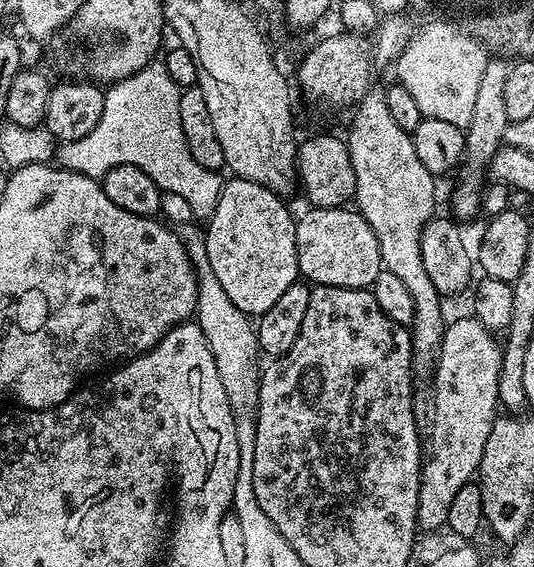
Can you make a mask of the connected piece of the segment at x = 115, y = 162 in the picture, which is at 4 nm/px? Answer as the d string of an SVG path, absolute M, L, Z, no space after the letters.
M155 59L150 62L149 65L144 66L140 71L136 71L131 77L124 79L123 81L115 81L105 90L106 98L104 99L104 111L100 111L100 123L96 124L96 127L92 128L92 131L88 132L88 135L84 135L83 138L76 139L74 142L68 142L66 144L59 144L56 149L56 161L61 168L71 169L78 177L89 177L91 179L100 179L106 172L112 167L120 167L121 165L131 165L132 167L140 167L140 171L144 171L144 175L148 175L151 179L158 184L158 188L163 193L175 193L182 196L184 200L190 205L190 212L195 218L202 217L202 219L208 219L216 211L216 203L220 203L220 191L222 190L224 181L223 178L217 172L212 170L205 170L204 167L200 167L194 159L192 154L188 151L188 145L184 139L183 128L180 123L180 95L182 89L172 79L172 75L168 75L165 64L161 60Z

